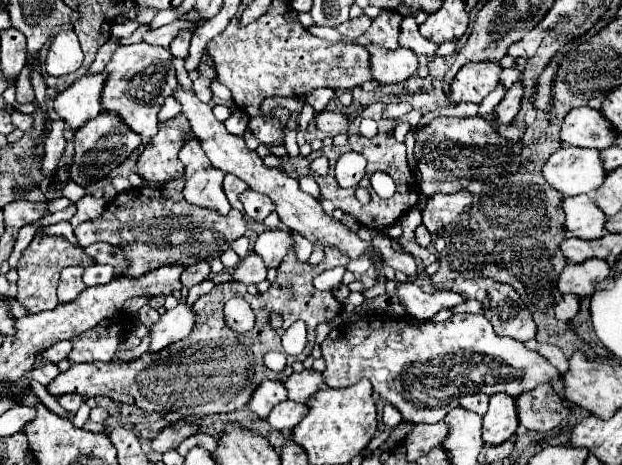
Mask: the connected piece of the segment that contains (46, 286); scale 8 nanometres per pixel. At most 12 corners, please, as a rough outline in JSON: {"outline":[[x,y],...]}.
{"outline":[[38,232],[18,264],[18,302],[54,310],[66,266],[96,264],[64,236]]}

